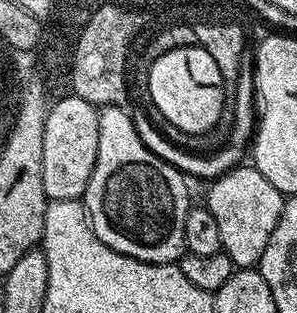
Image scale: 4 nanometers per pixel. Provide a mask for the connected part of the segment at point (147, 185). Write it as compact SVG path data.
M113 105L103 106L100 107L97 119L99 120L97 166L91 172L91 180L85 185L83 199L95 236L115 252L126 254L140 262L154 262L160 266L180 263L181 255L186 253L183 220L187 220L187 212L191 205L186 175L145 147L139 132L135 130L128 109Z

